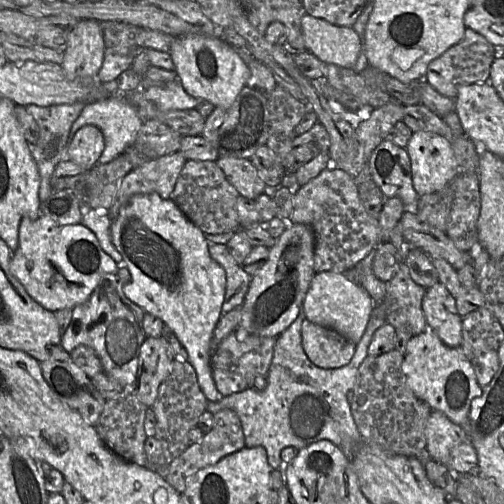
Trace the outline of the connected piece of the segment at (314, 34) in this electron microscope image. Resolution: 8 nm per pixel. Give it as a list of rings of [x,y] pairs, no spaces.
[[[305,14],[301,20],[307,51],[327,64],[355,66],[360,53],[360,39],[353,27],[342,27]]]

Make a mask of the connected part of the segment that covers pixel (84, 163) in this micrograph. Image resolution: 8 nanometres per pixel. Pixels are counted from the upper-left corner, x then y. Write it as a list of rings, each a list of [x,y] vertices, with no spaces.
[[[93,125],[81,127],[69,141],[68,159],[89,171],[99,163],[105,142],[101,130]]]

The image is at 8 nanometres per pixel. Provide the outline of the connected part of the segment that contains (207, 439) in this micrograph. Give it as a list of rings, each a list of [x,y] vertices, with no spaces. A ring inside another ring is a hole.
[[[223,409],[214,414],[213,428],[204,434],[202,440],[192,446],[188,446],[169,466],[165,481],[177,492],[183,493],[187,486],[187,480],[198,470],[216,464],[222,458],[235,453],[245,447],[245,437],[240,419],[231,409]]]

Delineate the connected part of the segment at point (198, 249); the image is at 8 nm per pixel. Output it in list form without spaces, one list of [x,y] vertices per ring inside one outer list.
[[[150,193],[134,195],[121,207],[111,223],[110,235],[131,275],[130,281],[123,286],[125,296],[145,313],[160,318],[175,334],[188,354],[188,361],[195,369],[198,384],[206,399],[211,402],[220,401],[223,395],[216,388],[211,369],[211,340],[222,316],[226,274],[211,258],[204,233],[183,214],[172,199],[163,199],[157,193]]]

